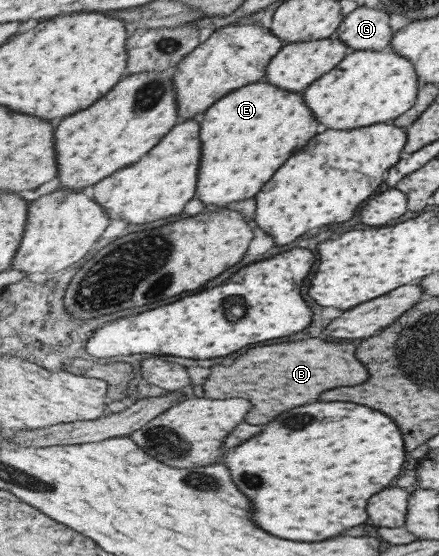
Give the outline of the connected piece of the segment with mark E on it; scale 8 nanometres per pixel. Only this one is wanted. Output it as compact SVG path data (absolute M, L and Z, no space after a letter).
M268 80L250 83L228 93L224 99L213 104L201 116L201 139L205 139L203 161L200 163L199 183L197 186L198 199L205 208L225 208L235 201L255 198L271 181L275 171L283 167L289 155L295 155L301 147L305 147L319 133L320 119L313 115L302 92L295 93L289 89L281 89Z

